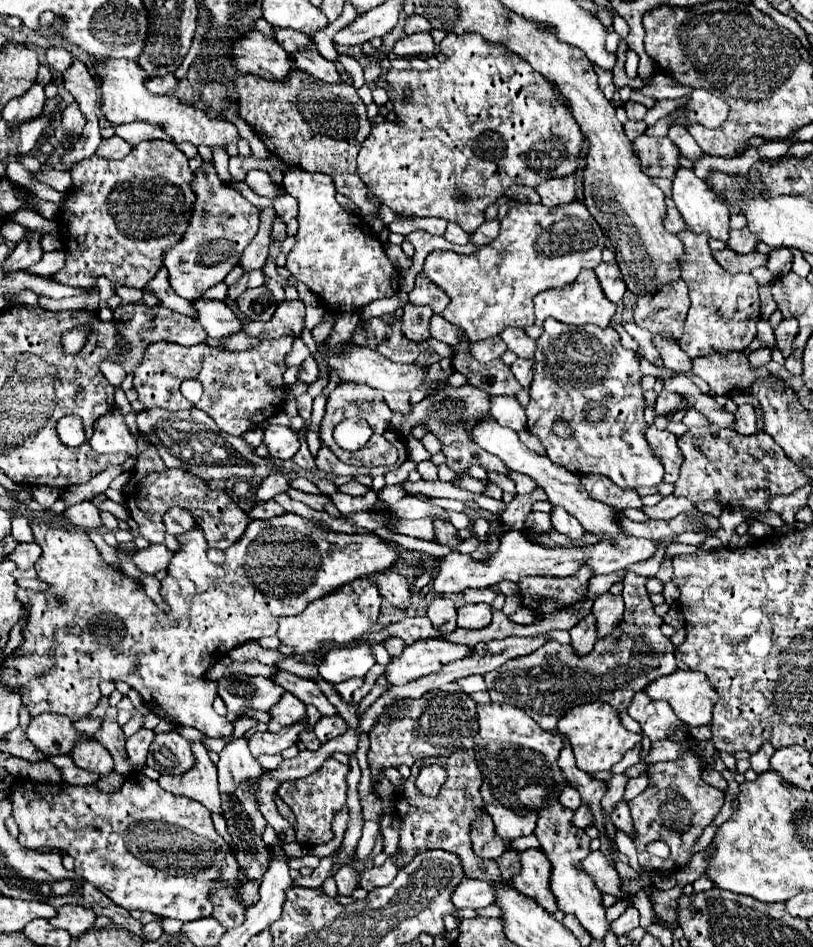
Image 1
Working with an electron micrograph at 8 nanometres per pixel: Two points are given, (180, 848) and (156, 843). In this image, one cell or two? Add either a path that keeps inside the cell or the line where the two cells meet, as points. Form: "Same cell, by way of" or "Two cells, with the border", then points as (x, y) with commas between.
Same cell, by way of (168, 844)

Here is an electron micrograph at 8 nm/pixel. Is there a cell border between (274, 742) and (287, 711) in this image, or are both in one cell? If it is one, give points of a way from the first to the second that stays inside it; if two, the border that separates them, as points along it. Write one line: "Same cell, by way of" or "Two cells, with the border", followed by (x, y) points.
Two cells, with the border (269, 730), (273, 733), (280, 733), (282, 730), (290, 728), (291, 725), (296, 725), (297, 723), (301, 723), (301, 721), (306, 720)

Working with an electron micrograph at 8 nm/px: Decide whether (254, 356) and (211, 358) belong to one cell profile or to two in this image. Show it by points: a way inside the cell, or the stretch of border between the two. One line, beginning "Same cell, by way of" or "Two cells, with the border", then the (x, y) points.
Same cell, by way of (232, 359)

